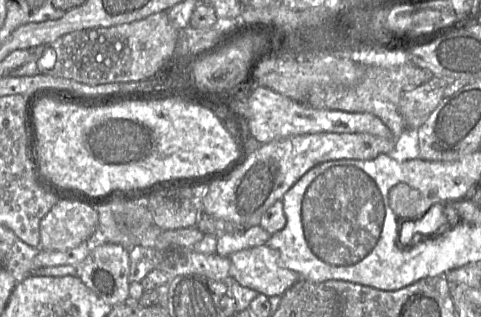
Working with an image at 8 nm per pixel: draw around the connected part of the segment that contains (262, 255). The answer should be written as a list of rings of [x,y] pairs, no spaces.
[[[268,245],[237,251],[229,256],[230,280],[267,297],[282,294],[301,280],[288,269],[276,249]]]

